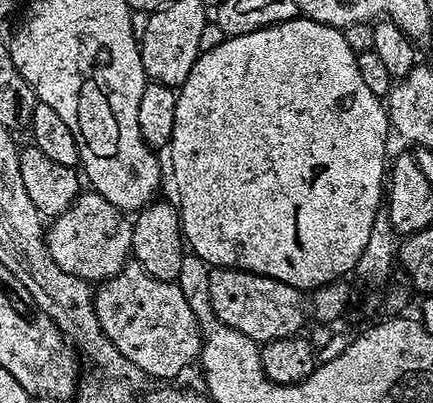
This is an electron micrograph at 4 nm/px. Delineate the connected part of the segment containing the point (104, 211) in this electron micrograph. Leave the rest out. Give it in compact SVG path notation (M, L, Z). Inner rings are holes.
M93 190L80 191L77 199L60 216L50 221L45 232L47 252L65 270L65 274L73 274L88 282L102 282L116 276L132 259L131 254L131 225L132 221L113 202L101 198Z

